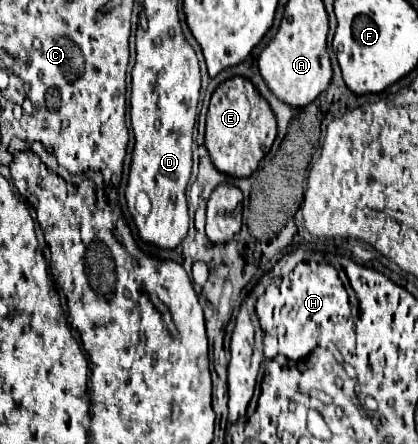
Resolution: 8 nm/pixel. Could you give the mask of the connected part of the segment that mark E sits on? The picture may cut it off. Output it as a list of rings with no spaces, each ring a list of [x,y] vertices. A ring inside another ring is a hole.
[[[244,76],[222,82],[212,94],[206,116],[206,148],[214,166],[232,176],[250,176],[276,138],[276,118],[268,102]]]

